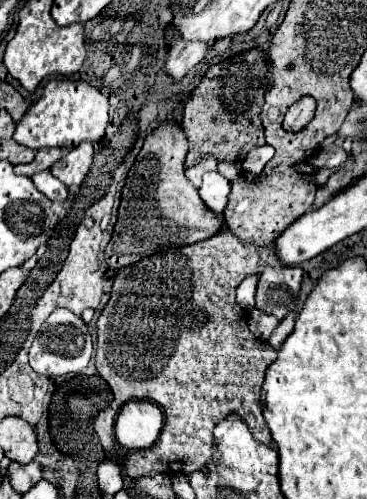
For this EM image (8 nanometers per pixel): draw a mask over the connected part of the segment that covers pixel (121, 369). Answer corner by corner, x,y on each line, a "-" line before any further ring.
225,230
197,244
155,252
127,268
121,268
115,274
109,302
97,318
95,366
113,392
113,402
109,408
93,416
93,430
99,436
103,448
113,452
117,446
113,434
115,418
125,402
131,402
133,398
153,398
153,392
173,392
173,400
167,400
167,424
163,424
159,440
143,452
131,452
123,456
125,472
131,478
141,478
149,472
191,474
195,470
203,470
215,448
213,426
231,412
239,414
247,422
255,440
273,444
261,412
261,386
267,368
277,358
277,352
267,344
267,340
251,334
247,326
247,312
235,300
237,286
247,276
257,274
257,262
259,250
255,246
241,244
231,234
231,230

